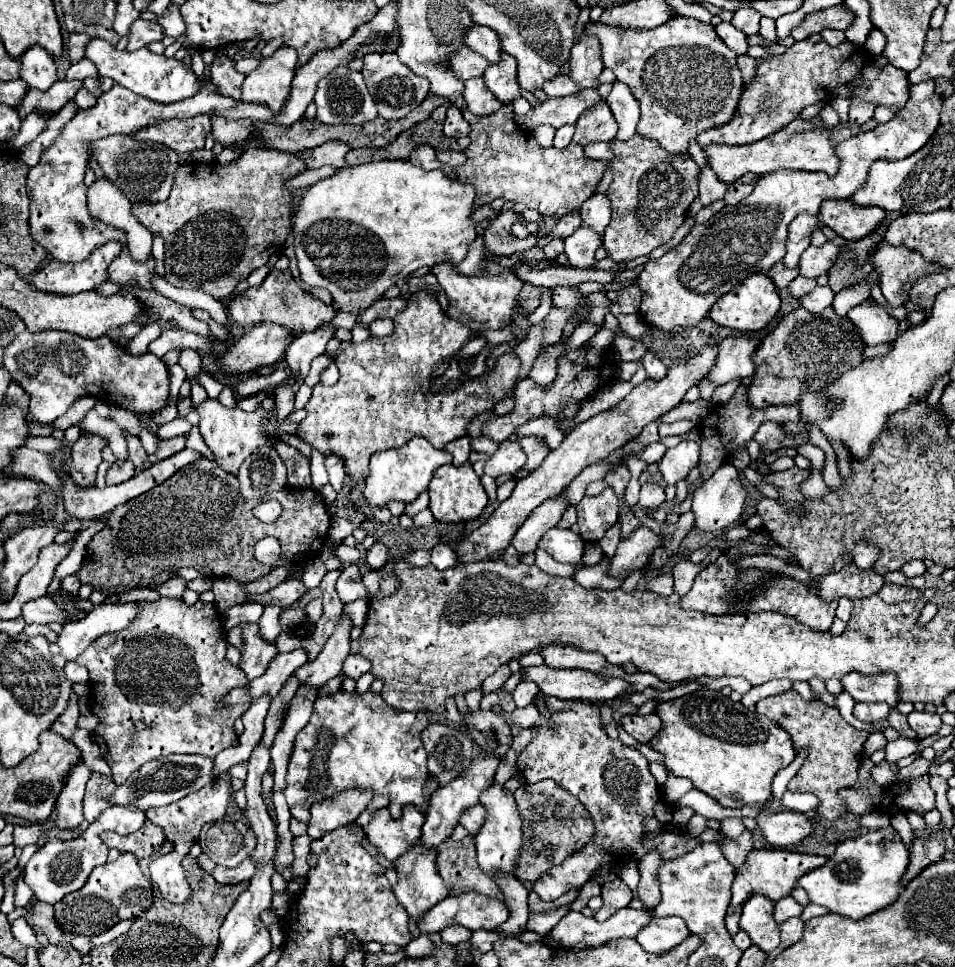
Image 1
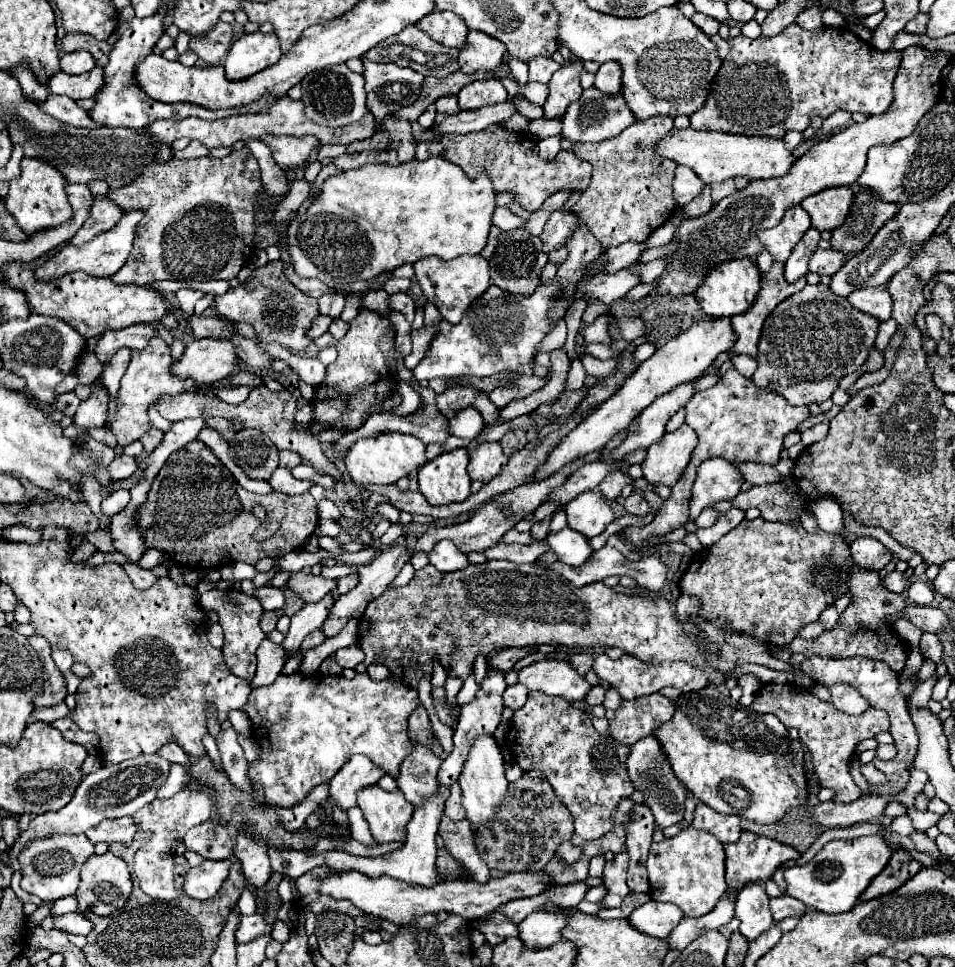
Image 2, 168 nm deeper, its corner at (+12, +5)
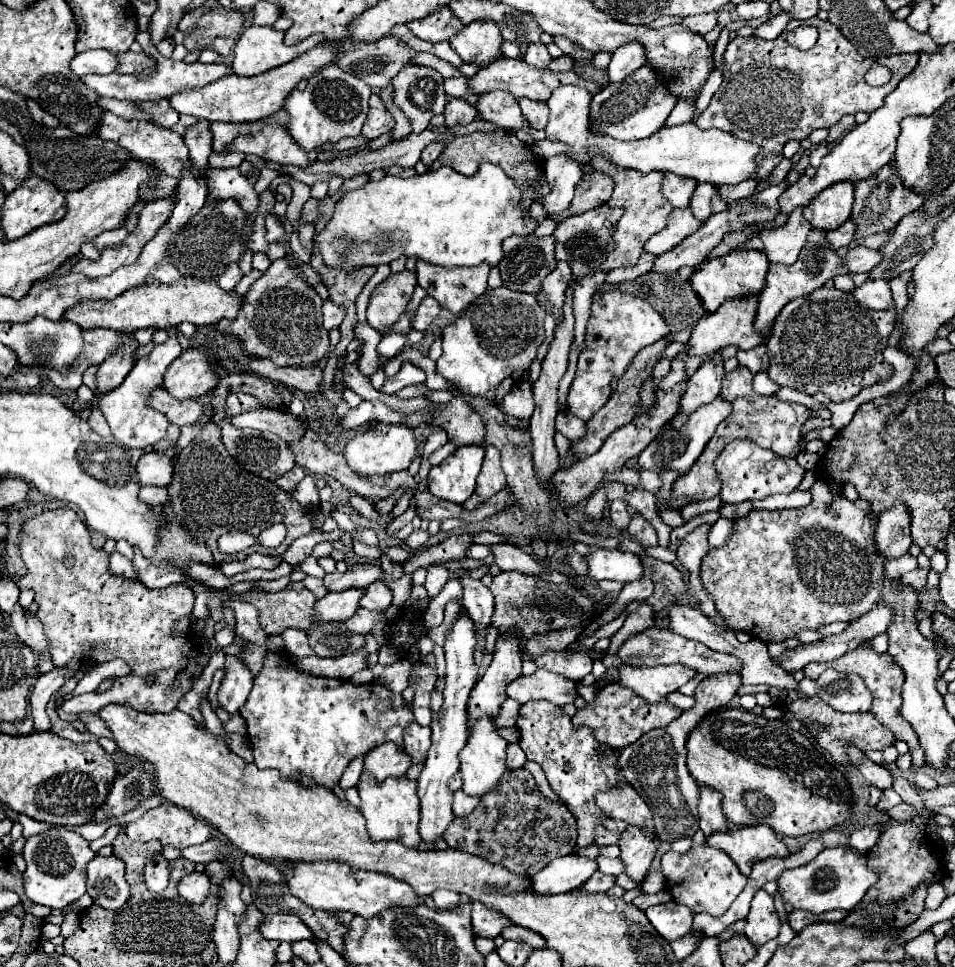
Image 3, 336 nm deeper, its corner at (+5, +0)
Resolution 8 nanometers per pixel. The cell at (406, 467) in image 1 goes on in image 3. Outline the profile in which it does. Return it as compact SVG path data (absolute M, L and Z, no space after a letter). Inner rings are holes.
M376 424L366 432L358 432L344 448L344 458L348 466L358 474L358 476L388 476L394 472L408 470L410 462L418 456L418 446L420 442L416 440L414 432L404 426L396 424Z

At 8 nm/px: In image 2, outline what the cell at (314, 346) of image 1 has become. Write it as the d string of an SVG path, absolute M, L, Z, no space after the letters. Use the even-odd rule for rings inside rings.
M319 315L317 319L315 319L315 323L313 323L313 327L311 327L311 339L317 339L319 335L323 335L323 333L327 333L327 329L329 329L329 323L331 323L333 319L331 317L327 317L327 315Z

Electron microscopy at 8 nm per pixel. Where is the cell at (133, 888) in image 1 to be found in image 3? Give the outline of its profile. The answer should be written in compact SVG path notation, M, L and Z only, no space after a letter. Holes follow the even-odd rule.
M94 856L88 862L88 894L100 908L120 910L130 896L130 884L124 878L124 862L116 856Z

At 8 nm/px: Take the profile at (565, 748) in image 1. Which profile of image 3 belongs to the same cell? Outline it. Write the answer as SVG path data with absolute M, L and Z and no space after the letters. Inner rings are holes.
M544 700L526 702L520 708L516 726L520 730L520 748L526 752L526 758L542 766L550 788L576 816L578 846L584 848L592 844L596 838L596 828L604 826L604 820L608 820L596 804L596 794L618 788L624 780L618 770L618 750L610 748L608 744L600 744L594 738L592 728L574 726L572 718L560 706Z

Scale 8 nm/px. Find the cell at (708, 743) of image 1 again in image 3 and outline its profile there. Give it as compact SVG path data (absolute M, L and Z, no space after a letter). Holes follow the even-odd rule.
M726 706L708 712L704 720L698 722L698 726L688 736L686 750L690 776L694 776L696 784L710 786L722 794L722 810L732 824L766 824L778 836L804 836L810 832L828 830L844 822L850 814L852 796L846 786L844 774L824 760L824 756L806 734L794 732L780 720L766 720L764 716L758 716L754 712Z

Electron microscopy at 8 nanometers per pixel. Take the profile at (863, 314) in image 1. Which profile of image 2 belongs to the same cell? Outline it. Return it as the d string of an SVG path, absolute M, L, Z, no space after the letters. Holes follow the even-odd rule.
M885 285L855 289L849 297L849 303L863 313L875 315L879 321L887 321L891 317L891 295Z

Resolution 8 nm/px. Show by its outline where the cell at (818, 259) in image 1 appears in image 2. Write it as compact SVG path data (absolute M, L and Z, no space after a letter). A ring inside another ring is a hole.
M817 249L809 261L809 271L819 275L835 275L847 263L847 255L835 249Z

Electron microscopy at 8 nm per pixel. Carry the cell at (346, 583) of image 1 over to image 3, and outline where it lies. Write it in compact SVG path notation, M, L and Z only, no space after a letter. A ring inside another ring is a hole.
M374 582L364 588L364 596L360 600L362 608L380 612L380 610L386 610L390 604L392 604L392 592L382 582Z

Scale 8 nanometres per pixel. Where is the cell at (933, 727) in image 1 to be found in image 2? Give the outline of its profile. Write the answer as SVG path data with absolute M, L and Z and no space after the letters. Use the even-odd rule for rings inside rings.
M933 673L925 683L921 683L919 687L917 687L917 691L911 695L911 699L909 699L909 703L913 703L915 707L927 707L927 701L931 699L931 691L933 691L933 685L937 683L937 673Z

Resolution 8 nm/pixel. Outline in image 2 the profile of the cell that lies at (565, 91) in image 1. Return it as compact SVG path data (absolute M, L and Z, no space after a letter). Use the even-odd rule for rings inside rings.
M535 57L529 59L527 65L529 65L529 81L539 81L539 83L547 83L551 75L561 67L551 57Z

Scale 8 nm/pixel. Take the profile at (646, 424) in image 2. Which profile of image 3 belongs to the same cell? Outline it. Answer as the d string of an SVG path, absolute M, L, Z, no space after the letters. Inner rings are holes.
M720 352L714 354L712 360L706 360L690 378L688 386L680 396L680 412L694 412L704 404L710 404L720 394L720 382L724 378L722 370L724 362L720 358Z

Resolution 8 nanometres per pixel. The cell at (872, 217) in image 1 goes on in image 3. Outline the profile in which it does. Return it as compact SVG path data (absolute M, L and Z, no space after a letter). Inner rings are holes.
M838 182L832 188L826 188L818 194L806 208L804 218L818 230L836 230L840 228L852 212L854 204L854 184Z

